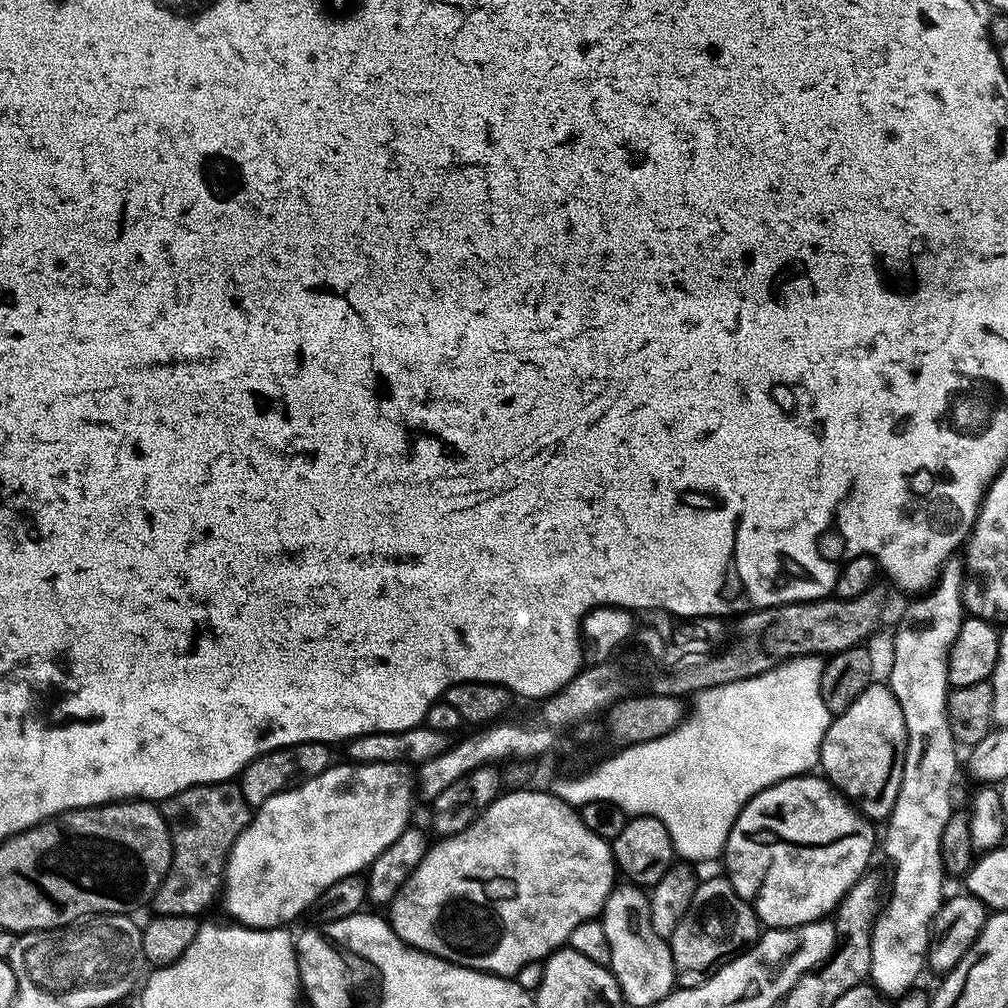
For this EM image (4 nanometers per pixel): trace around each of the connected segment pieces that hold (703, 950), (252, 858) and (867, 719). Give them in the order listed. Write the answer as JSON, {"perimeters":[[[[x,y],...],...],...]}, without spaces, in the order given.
{"perimeters":[[[[723,875],[713,880],[701,879],[688,907],[688,913],[678,922],[670,937],[672,961],[681,988],[693,988],[704,983],[712,973],[752,947],[760,938],[762,925],[751,904],[745,902]]],[[[351,762],[333,763],[322,774],[310,778],[305,784],[298,784],[286,792],[274,794],[266,803],[255,809],[252,821],[242,830],[242,834],[234,842],[232,852],[228,856],[228,866],[224,873],[224,886],[222,889],[222,904],[228,907],[228,912],[236,916],[235,923],[246,928],[284,928],[288,926],[295,916],[309,911],[327,888],[347,876],[363,873],[368,865],[372,864],[382,854],[382,850],[389,848],[397,838],[409,827],[408,815],[412,812],[412,792],[414,796],[414,772],[407,763],[374,763],[358,764]]],[[[873,682],[869,684],[862,694],[847,708],[845,712],[839,713],[829,723],[824,741],[820,747],[819,767],[824,768],[823,775],[829,784],[851,802],[861,816],[868,817],[869,821],[887,821],[892,815],[898,790],[902,786],[902,770],[904,769],[904,755],[908,745],[906,734],[906,722],[902,718],[902,706],[898,706],[898,698],[894,698],[892,689],[884,682]]]]}

